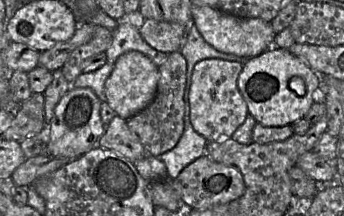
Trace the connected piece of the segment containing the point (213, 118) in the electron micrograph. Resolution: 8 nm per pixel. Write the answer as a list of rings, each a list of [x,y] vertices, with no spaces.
[[[205,59],[193,68],[188,88],[189,119],[194,130],[208,142],[231,138],[249,115],[237,84],[243,65],[239,62]]]

